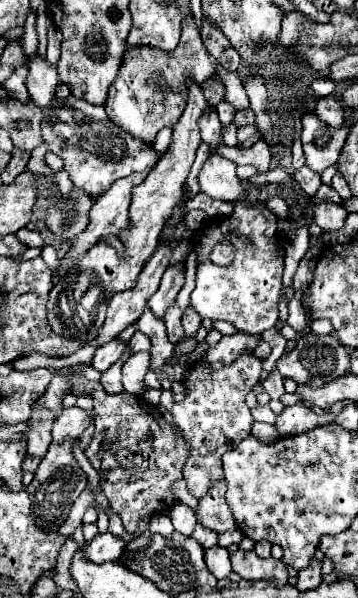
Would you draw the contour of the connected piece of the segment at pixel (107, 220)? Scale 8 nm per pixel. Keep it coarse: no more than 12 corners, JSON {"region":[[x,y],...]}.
{"region":[[143,174],[121,178],[97,198],[89,226],[61,260],[59,278],[101,236],[127,226],[129,194]]}

